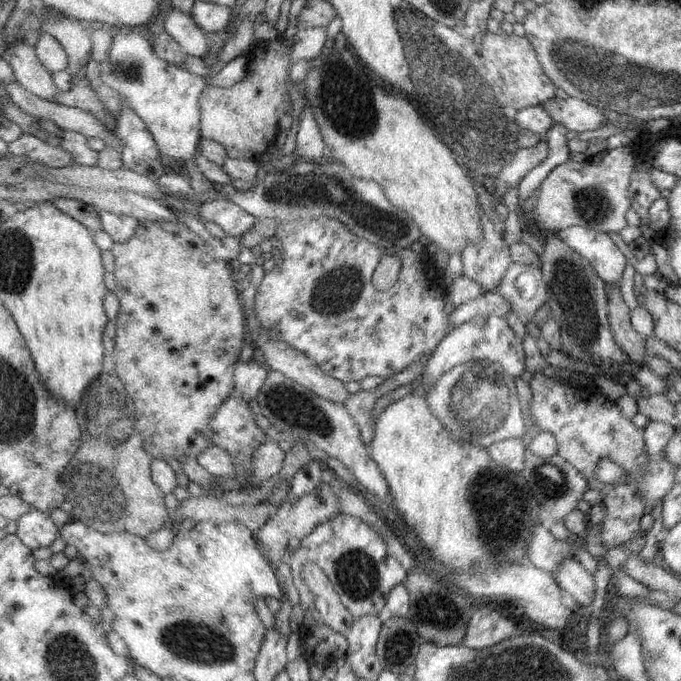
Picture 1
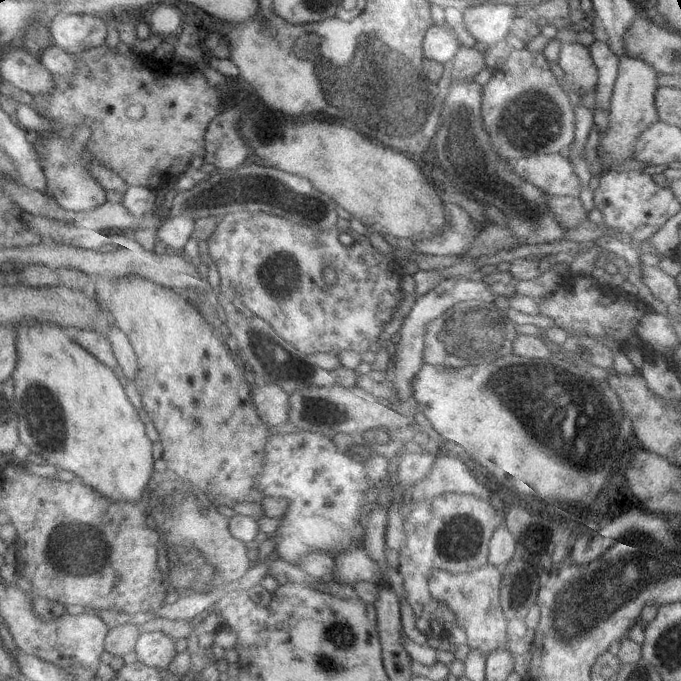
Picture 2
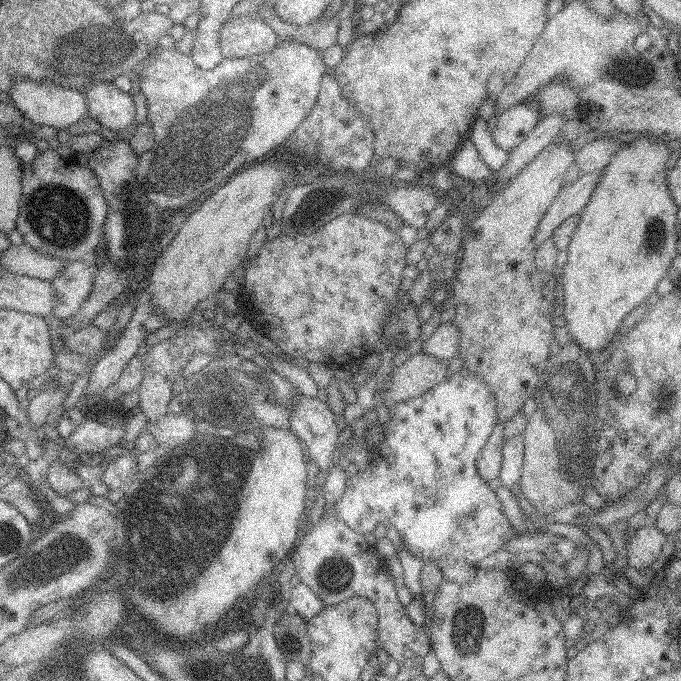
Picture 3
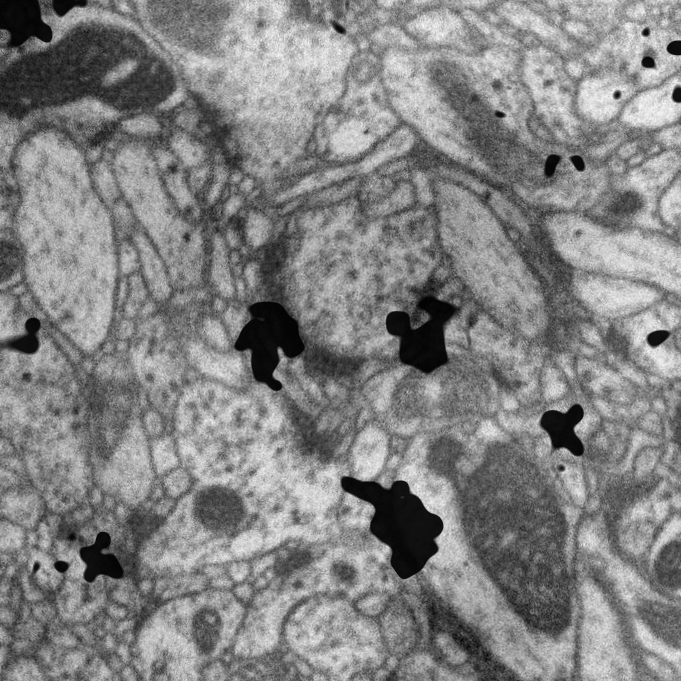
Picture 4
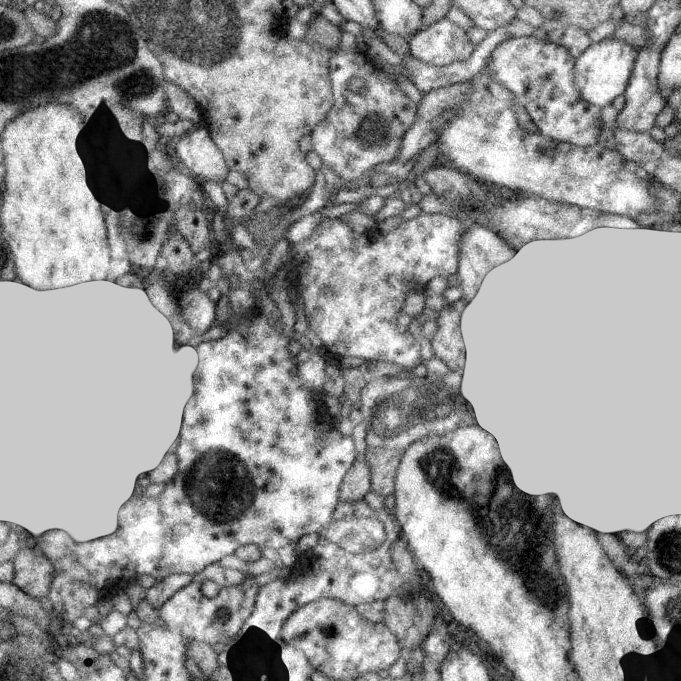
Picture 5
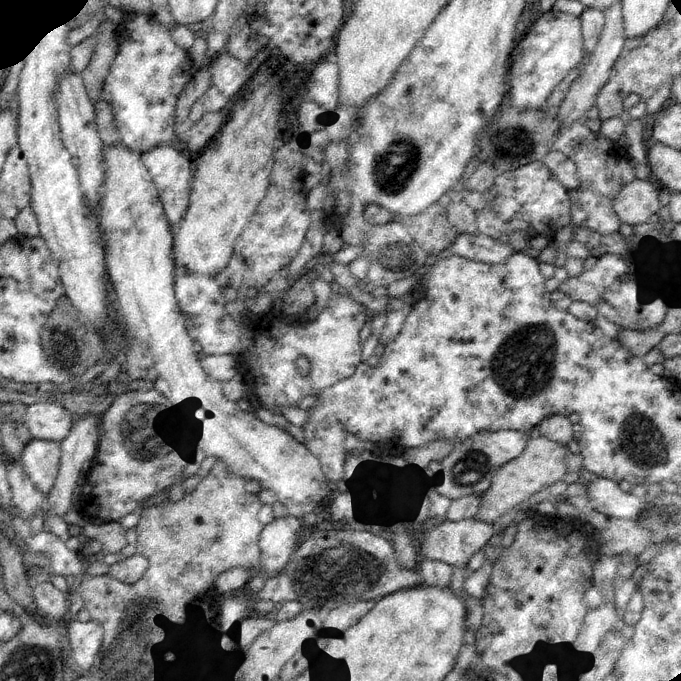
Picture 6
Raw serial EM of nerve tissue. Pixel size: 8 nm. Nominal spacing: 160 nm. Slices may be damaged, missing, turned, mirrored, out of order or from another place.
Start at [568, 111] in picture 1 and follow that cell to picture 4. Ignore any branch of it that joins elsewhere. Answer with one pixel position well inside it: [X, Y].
[662, 106]

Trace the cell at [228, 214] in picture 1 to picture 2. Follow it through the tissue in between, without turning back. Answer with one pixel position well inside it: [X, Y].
[176, 232]

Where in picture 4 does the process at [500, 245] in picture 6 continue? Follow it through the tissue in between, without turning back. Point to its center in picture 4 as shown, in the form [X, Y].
[371, 449]

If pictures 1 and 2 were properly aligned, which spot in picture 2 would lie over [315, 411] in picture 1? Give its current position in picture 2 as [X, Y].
[364, 411]

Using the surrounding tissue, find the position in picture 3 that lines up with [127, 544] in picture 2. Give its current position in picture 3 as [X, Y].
[619, 416]

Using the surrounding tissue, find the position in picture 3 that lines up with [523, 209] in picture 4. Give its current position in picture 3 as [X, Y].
[152, 219]

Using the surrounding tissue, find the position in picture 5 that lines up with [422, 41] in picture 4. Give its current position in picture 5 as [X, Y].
[421, 54]

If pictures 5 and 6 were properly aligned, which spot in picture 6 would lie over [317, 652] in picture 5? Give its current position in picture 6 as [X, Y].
[612, 186]

